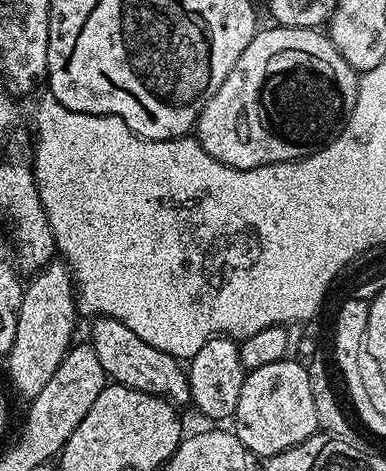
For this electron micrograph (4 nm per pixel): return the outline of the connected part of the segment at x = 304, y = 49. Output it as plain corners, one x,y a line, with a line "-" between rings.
279,27
258,30
251,45
243,49
239,61
227,73
227,81
219,85
219,93
207,101
197,116
195,138
199,146
215,161
240,171
266,167
272,163
290,163
306,159
322,151
344,129
357,100
358,72
354,71
328,34
312,27

